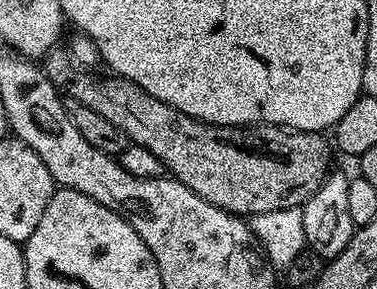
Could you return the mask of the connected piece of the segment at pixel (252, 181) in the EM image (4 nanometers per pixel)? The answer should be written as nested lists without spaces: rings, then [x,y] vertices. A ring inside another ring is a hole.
[[[59,46],[50,48],[42,56],[45,78],[49,78],[60,93],[97,110],[97,114],[113,122],[130,143],[145,146],[145,150],[157,154],[174,179],[189,186],[193,194],[213,206],[234,212],[240,218],[299,208],[329,175],[332,149],[329,144],[327,149],[324,137],[318,132],[297,132],[273,124],[207,124],[161,102],[161,98],[153,98],[153,94],[133,82],[114,74],[108,75],[108,80],[94,76],[94,71],[72,59],[70,51],[61,49]]]

